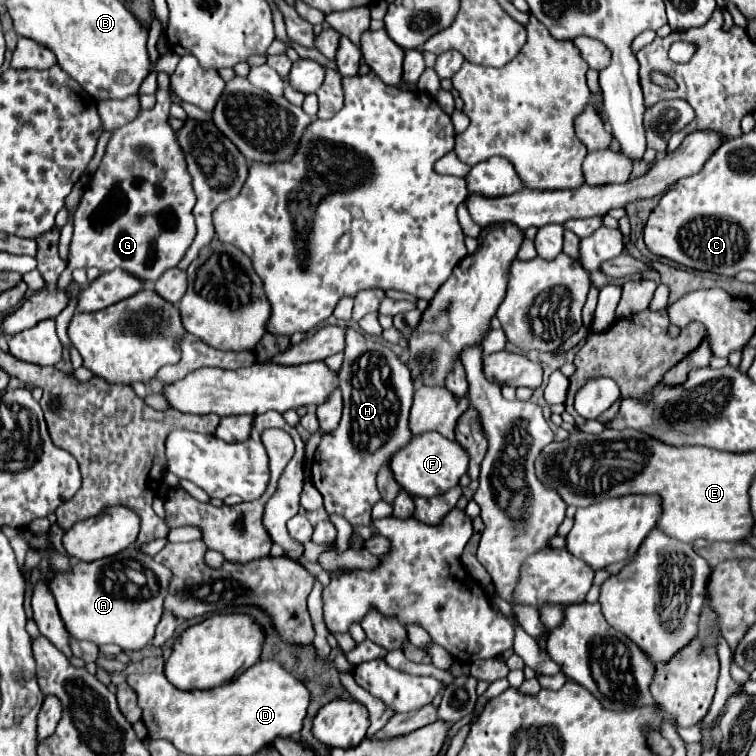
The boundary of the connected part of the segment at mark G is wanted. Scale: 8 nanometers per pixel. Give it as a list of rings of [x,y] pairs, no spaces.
[[[158,74],[158,84],[160,84],[160,88],[158,88],[158,92],[156,92],[156,100],[158,100],[156,106],[154,106],[152,110],[140,110],[140,114],[138,114],[130,124],[126,124],[126,126],[114,130],[114,134],[112,134],[112,138],[110,138],[110,142],[108,142],[108,146],[106,146],[106,154],[104,154],[104,158],[102,158],[102,162],[100,162],[100,168],[98,168],[96,174],[92,176],[92,180],[90,180],[86,192],[82,194],[80,204],[76,206],[76,212],[74,212],[74,234],[72,234],[72,242],[70,242],[70,264],[68,264],[72,270],[96,266],[100,272],[110,272],[110,270],[120,268],[120,270],[124,270],[124,272],[136,276],[138,280],[142,280],[142,282],[146,282],[146,284],[154,284],[166,268],[172,268],[172,266],[176,266],[176,264],[182,260],[182,256],[186,254],[186,250],[190,248],[190,244],[192,244],[192,240],[194,240],[194,236],[196,236],[196,224],[194,224],[194,216],[192,216],[192,208],[194,208],[194,204],[196,204],[196,196],[194,196],[194,190],[192,190],[192,178],[190,178],[188,168],[186,168],[184,150],[180,148],[178,136],[176,136],[176,132],[172,130],[172,126],[170,126],[170,122],[168,122],[168,120],[170,120],[168,110],[170,110],[170,104],[172,104],[172,102],[168,100],[170,76],[168,76],[168,74]]]

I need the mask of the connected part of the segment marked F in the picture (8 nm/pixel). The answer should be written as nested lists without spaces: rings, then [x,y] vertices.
[[[424,432],[420,436],[414,436],[412,442],[404,446],[400,452],[396,452],[396,456],[390,462],[390,470],[400,488],[410,496],[420,496],[420,498],[432,498],[444,494],[446,490],[458,484],[458,478],[466,474],[466,468],[468,468],[468,454],[464,452],[464,448],[440,436],[438,432]]]

